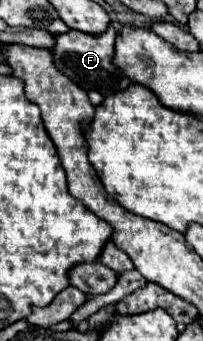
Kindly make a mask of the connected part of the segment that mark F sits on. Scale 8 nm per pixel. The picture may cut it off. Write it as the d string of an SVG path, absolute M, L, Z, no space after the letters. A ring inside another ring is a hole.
M113 25L101 35L89 35L89 33L79 33L79 31L69 31L69 33L57 35L57 45L53 49L55 65L59 67L59 71L63 75L67 75L71 81L75 81L85 91L95 89L103 97L123 91L131 85L131 79L123 71L119 71L119 67L113 63L115 37L117 37L117 31Z

